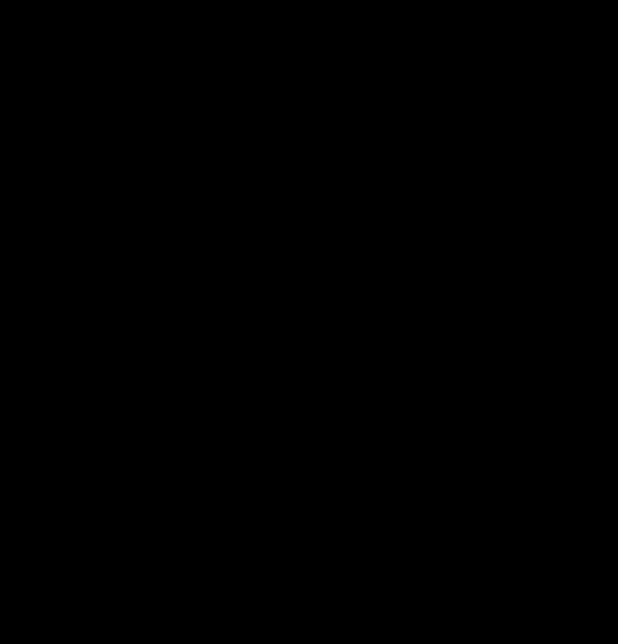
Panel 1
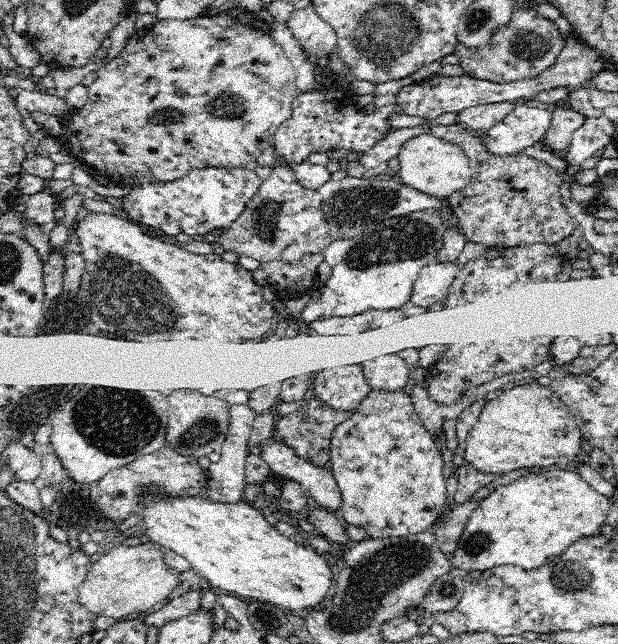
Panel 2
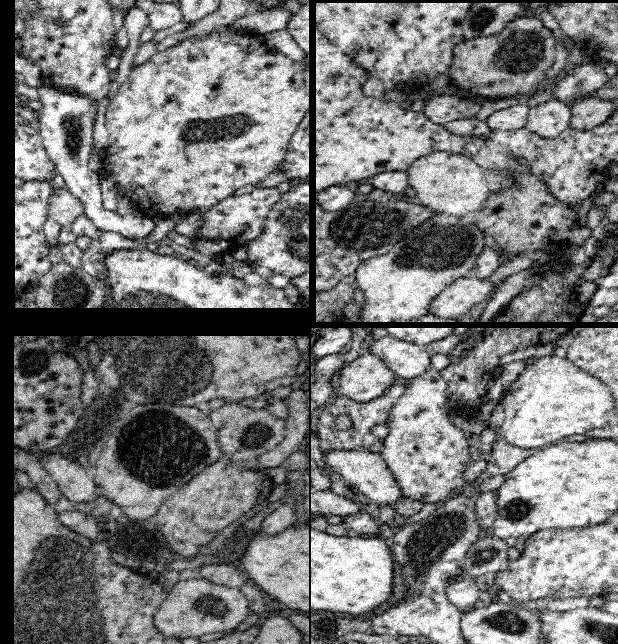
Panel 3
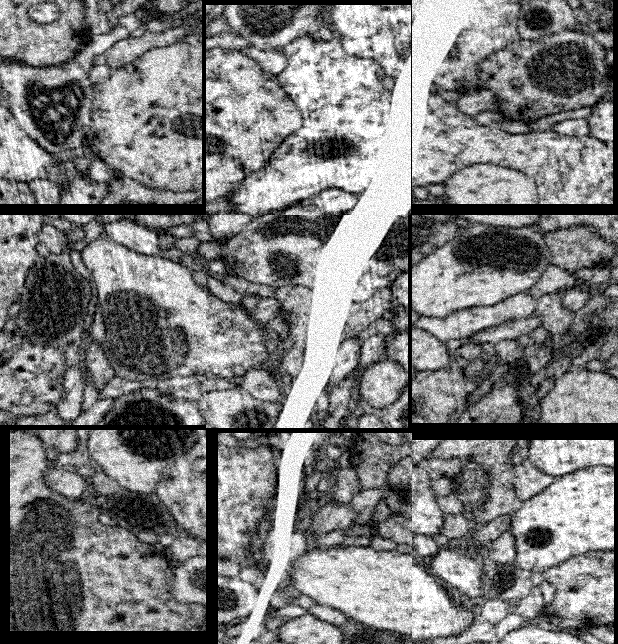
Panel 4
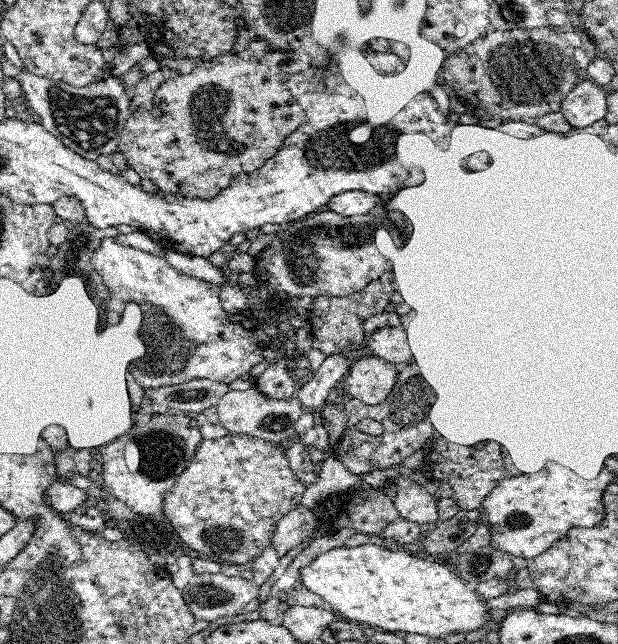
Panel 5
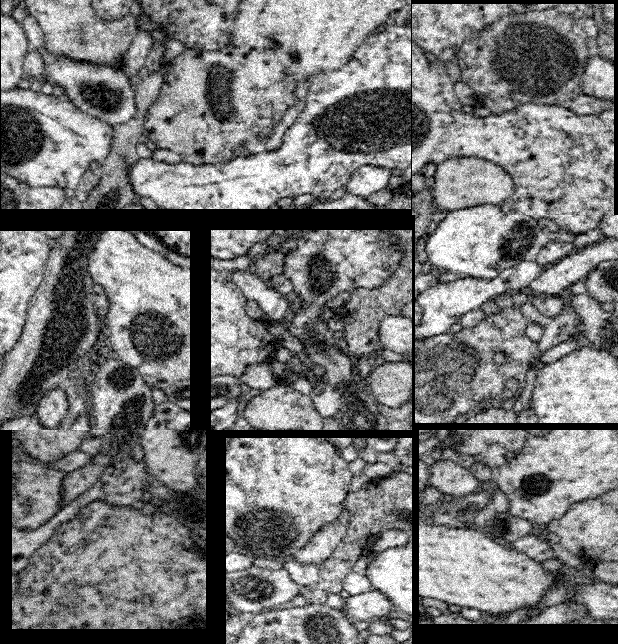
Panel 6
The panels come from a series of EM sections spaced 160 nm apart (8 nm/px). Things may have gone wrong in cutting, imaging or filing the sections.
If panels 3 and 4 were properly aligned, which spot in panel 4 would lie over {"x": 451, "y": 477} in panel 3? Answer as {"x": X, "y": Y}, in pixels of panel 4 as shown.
{"x": 480, "y": 502}

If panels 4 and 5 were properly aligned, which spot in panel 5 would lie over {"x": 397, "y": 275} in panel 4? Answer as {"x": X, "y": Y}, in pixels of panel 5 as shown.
{"x": 382, "y": 270}

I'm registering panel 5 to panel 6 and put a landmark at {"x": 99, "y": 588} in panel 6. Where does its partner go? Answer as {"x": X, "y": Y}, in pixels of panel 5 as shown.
{"x": 66, "y": 618}

